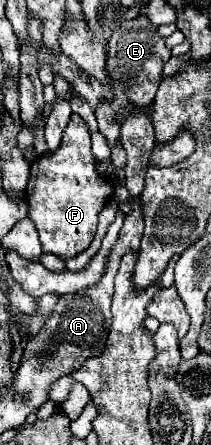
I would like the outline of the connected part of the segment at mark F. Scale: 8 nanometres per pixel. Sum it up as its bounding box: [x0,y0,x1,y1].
[26,114,114,258]

